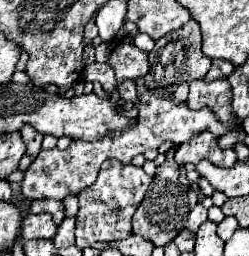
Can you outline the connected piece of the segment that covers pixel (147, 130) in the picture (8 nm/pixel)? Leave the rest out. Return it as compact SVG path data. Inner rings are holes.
M144 77L136 79L136 91L140 97L140 107L138 107L138 117L136 117L134 127L126 131L106 133L104 137L98 137L96 141L72 141L70 147L64 151L42 149L24 173L24 181L22 181L24 197L64 201L66 197L78 195L84 189L88 189L96 181L98 169L106 159L120 159L122 163L132 163L136 155L148 149L158 149L166 141L174 145L182 145L204 131L210 131L214 135L226 133L226 129L222 127L222 123L218 123L218 117L210 109L204 107L204 109L192 111L188 109L186 103L176 103L174 99L156 97L152 91L144 87Z

